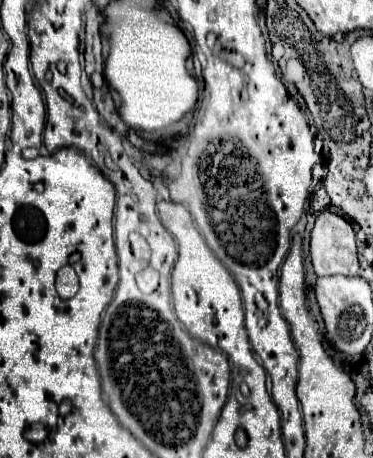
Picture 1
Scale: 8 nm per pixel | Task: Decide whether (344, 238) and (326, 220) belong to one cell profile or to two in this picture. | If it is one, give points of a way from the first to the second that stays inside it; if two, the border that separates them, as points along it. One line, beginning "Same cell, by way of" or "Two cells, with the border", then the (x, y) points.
Same cell, by way of (330, 235)

